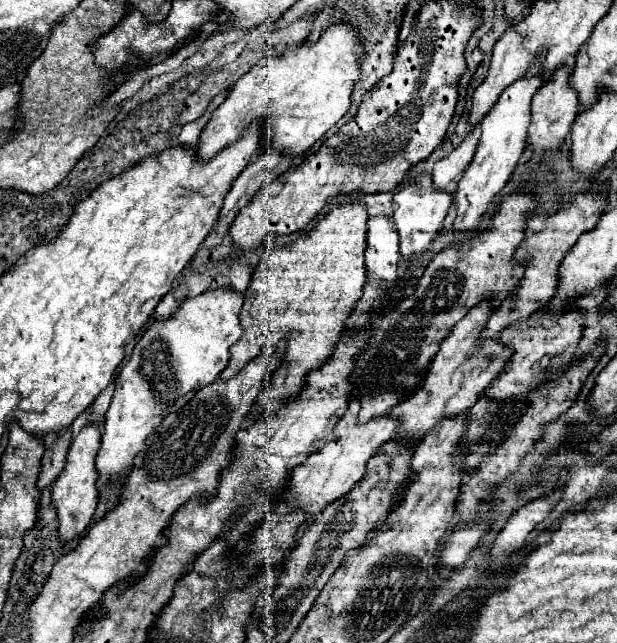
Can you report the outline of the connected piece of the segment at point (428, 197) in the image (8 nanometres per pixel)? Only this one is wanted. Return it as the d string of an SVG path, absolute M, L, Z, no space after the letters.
M419 174L413 184L401 188L393 196L393 220L399 232L399 252L409 258L413 254L423 254L437 232L443 228L443 218L447 216L453 196L447 190L439 190L429 174Z

